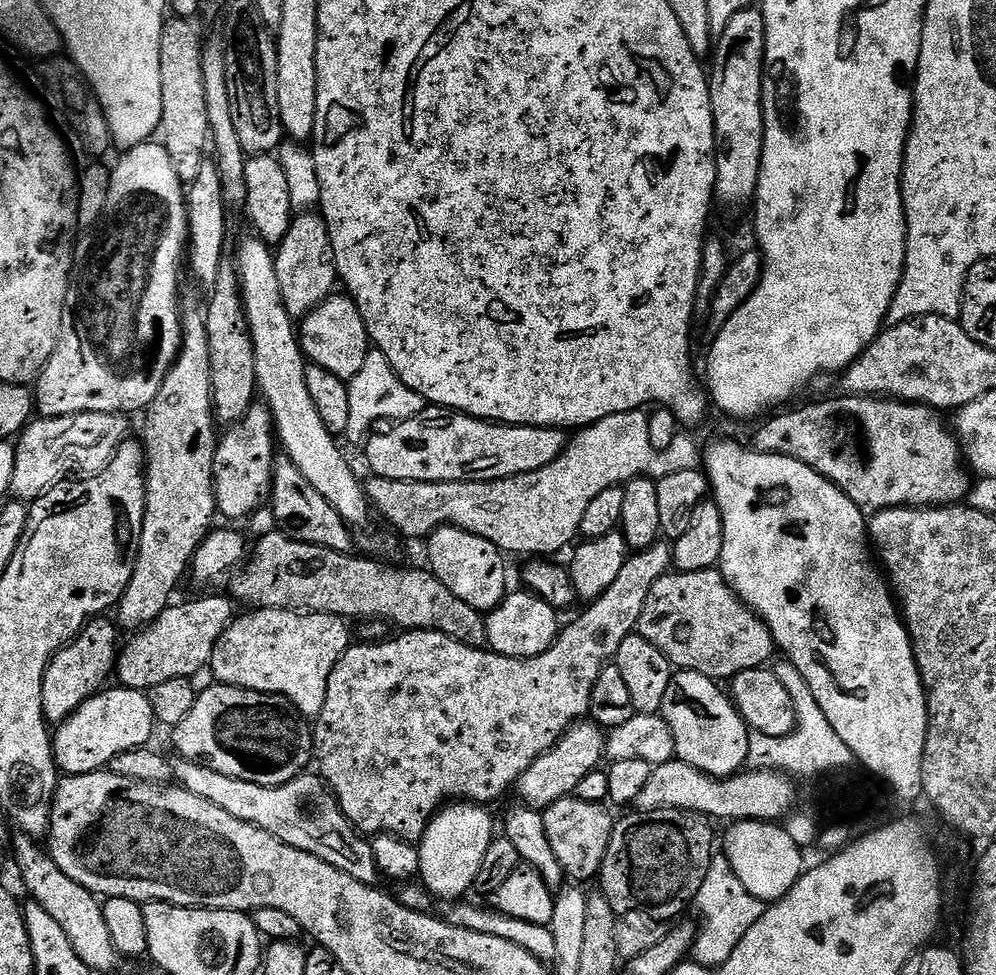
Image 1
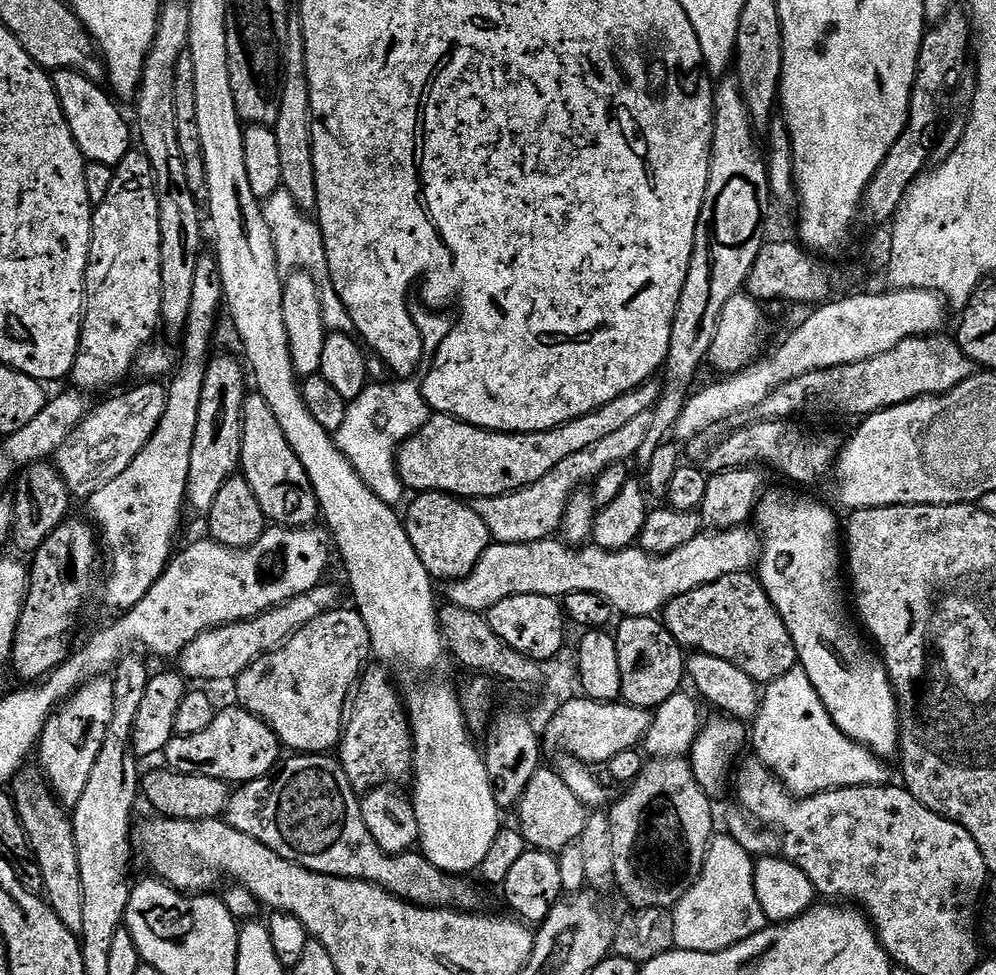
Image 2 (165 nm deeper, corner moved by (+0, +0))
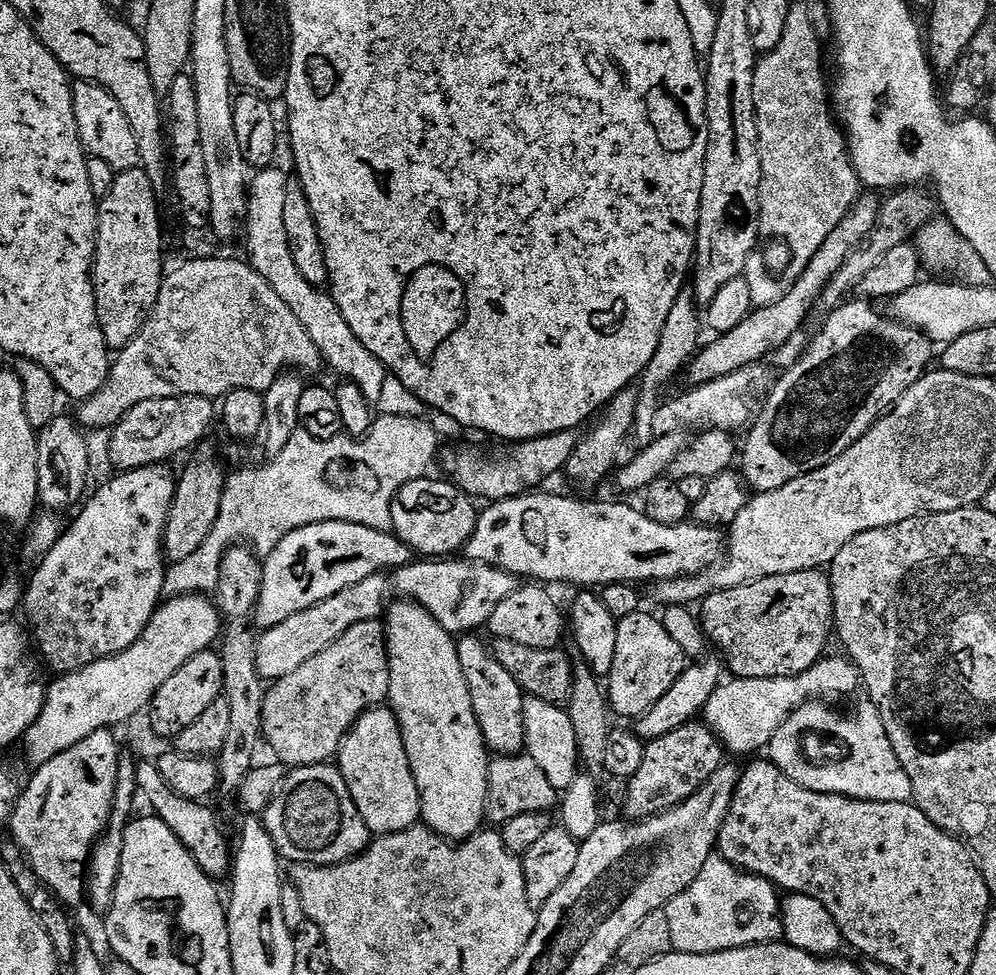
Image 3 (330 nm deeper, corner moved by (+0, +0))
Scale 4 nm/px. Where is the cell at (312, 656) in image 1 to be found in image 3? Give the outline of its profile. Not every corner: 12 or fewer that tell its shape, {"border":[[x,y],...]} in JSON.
{"border":[[385,625],[265,691],[263,739],[288,766],[329,763],[387,701]]}

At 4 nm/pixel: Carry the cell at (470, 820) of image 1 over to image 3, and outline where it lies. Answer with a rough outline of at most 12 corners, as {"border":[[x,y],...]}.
{"border":[[421,604],[386,612],[387,703],[423,823],[486,820],[490,752],[457,641]]}

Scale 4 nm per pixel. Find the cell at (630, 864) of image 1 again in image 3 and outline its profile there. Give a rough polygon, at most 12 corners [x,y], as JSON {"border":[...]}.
{"border":[[686,723],[647,741],[626,811],[691,796],[721,763],[716,733]]}

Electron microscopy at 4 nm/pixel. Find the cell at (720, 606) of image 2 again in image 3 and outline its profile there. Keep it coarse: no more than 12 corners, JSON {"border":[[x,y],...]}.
{"border":[[823,571],[763,576],[698,608],[733,677],[820,663],[834,632]]}

